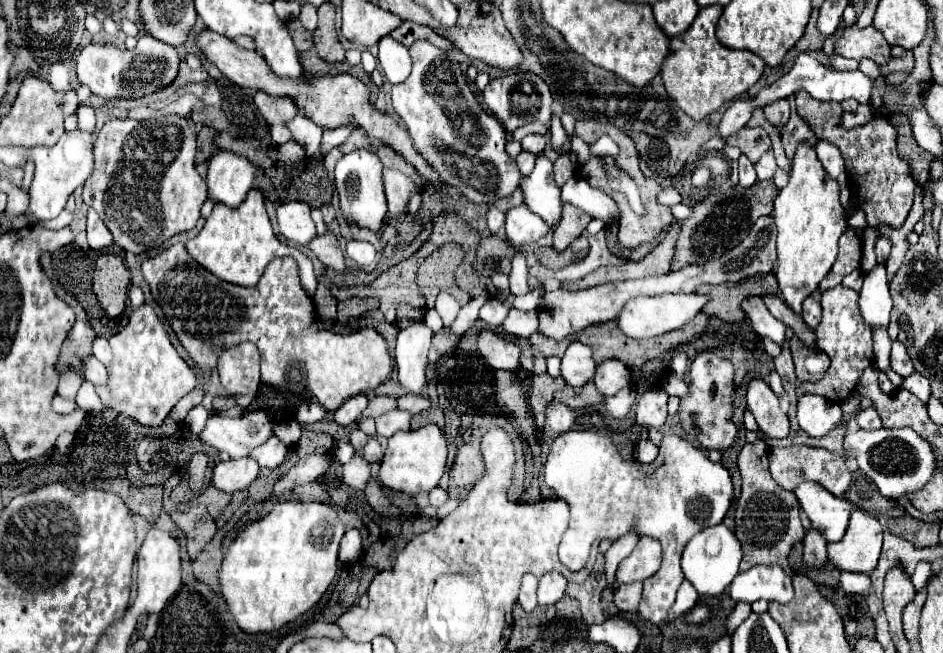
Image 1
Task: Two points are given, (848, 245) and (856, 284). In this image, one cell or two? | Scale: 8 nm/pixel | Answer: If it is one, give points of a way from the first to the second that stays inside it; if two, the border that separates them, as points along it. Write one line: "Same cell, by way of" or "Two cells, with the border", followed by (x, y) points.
Two cells, with the border (841, 285), (841, 281), (846, 275), (850, 274), (854, 270), (860, 269)

